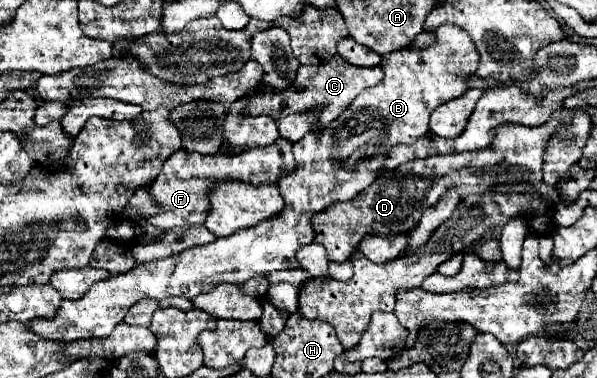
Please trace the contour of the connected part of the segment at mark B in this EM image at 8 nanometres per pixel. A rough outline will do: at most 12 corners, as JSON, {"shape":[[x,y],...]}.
{"shape":[[462,28],[294,142],[278,216],[138,264],[26,326],[102,338],[142,298],[298,268],[312,214],[356,198],[478,68]]}

